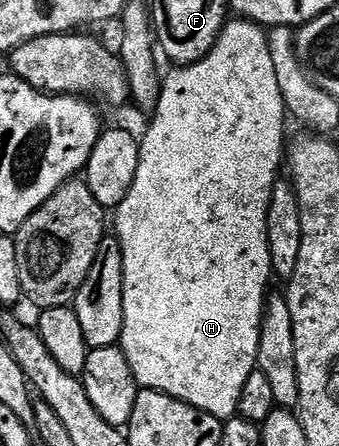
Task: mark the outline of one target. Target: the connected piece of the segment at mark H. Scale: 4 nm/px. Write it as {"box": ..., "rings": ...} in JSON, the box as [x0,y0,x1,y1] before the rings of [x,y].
{"box":[115,18,287,421],"rings":[[[230,18],[207,57],[203,57],[198,63],[192,63],[190,67],[174,66],[162,78],[157,107],[152,110],[151,118],[153,120],[150,121],[145,136],[141,135],[139,139],[141,151],[134,183],[127,197],[115,208],[115,236],[121,246],[123,269],[123,327],[119,346],[127,357],[127,365],[131,365],[131,373],[138,388],[161,391],[164,395],[190,403],[195,409],[211,413],[216,419],[224,421],[238,414],[240,395],[248,377],[257,366],[259,333],[265,321],[267,296],[270,294],[269,282],[274,282],[275,279],[271,265],[271,249],[267,245],[267,213],[273,187],[279,178],[277,170],[280,167],[282,170],[283,152],[287,147],[287,112],[283,93],[279,93],[279,81],[275,77],[275,65],[271,61],[266,28],[250,19]]]}

